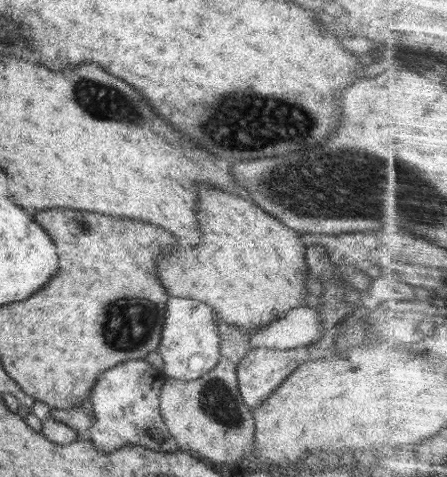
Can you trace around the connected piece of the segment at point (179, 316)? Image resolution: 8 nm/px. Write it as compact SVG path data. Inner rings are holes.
M169 296L166 301L166 318L163 324L161 341L157 349L161 353L161 359L163 359L164 368L162 372L165 376L191 381L209 373L217 365L219 359L223 358L220 352L220 341L217 317L210 306L196 299Z

